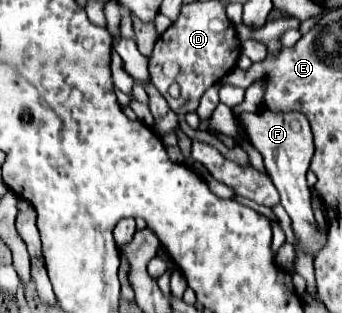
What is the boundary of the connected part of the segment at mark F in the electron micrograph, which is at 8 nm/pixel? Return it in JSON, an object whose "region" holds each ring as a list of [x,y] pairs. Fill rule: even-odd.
{"region":[[[264,108],[256,114],[240,114],[240,122],[252,142],[252,146],[262,154],[264,166],[280,192],[280,204],[286,208],[288,216],[292,218],[292,228],[300,240],[300,248],[308,250],[310,254],[320,252],[326,244],[326,234],[316,226],[312,208],[310,208],[310,188],[306,184],[306,172],[310,166],[310,158],[314,154],[314,142],[310,124],[304,114],[290,112],[290,114],[274,114],[272,110]]]}

